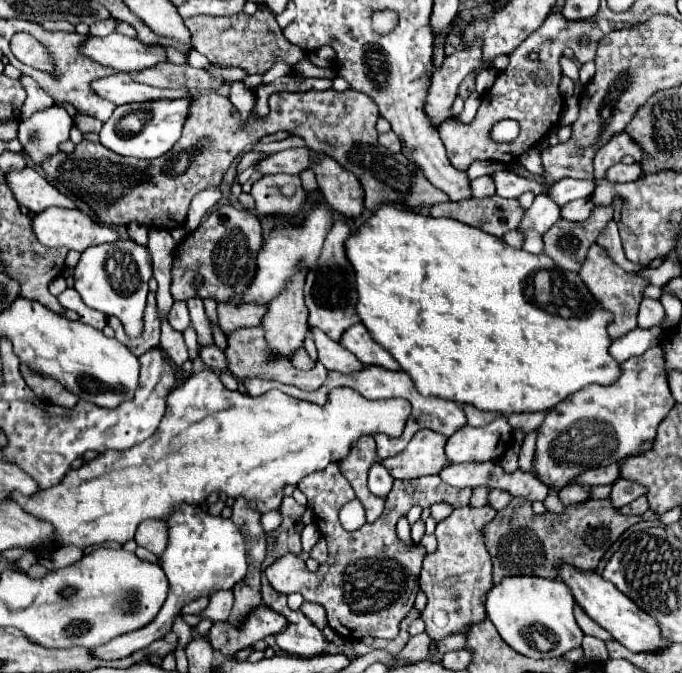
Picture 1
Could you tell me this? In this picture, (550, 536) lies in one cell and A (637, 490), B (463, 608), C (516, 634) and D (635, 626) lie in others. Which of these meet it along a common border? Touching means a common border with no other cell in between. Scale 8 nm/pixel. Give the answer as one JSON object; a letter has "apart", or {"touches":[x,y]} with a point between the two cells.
{"A":{"touches":[613,503]},"B":{"touches":[486,547]},"C":{"touches":[526,575]},"D":{"touches":[574,567]}}

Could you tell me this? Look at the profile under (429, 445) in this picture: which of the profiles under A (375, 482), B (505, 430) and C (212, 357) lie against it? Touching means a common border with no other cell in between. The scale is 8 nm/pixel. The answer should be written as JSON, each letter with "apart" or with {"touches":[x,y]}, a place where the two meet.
{"A":{"touches":[387,469]},"B":{"touches":[446,452]},"C":"apart"}

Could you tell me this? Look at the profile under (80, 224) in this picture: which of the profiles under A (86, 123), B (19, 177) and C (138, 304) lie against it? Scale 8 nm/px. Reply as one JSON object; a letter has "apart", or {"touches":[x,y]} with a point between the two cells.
{"A":"apart","B":{"touches":[54,206]},"C":{"touches":[100,243]}}

